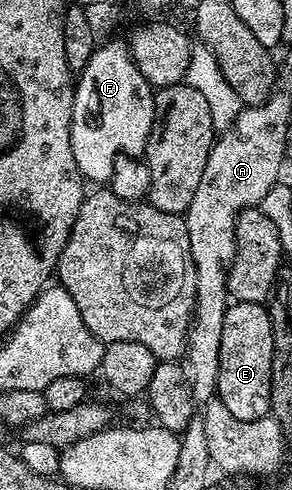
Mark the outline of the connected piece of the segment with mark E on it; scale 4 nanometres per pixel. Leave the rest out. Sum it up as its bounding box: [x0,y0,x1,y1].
[215,301,274,421]

